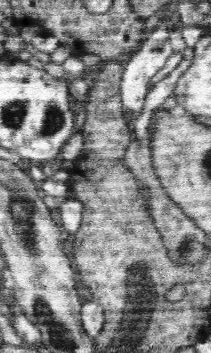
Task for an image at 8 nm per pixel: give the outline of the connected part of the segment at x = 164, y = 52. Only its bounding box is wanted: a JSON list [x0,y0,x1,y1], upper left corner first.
[121,18,174,125]

